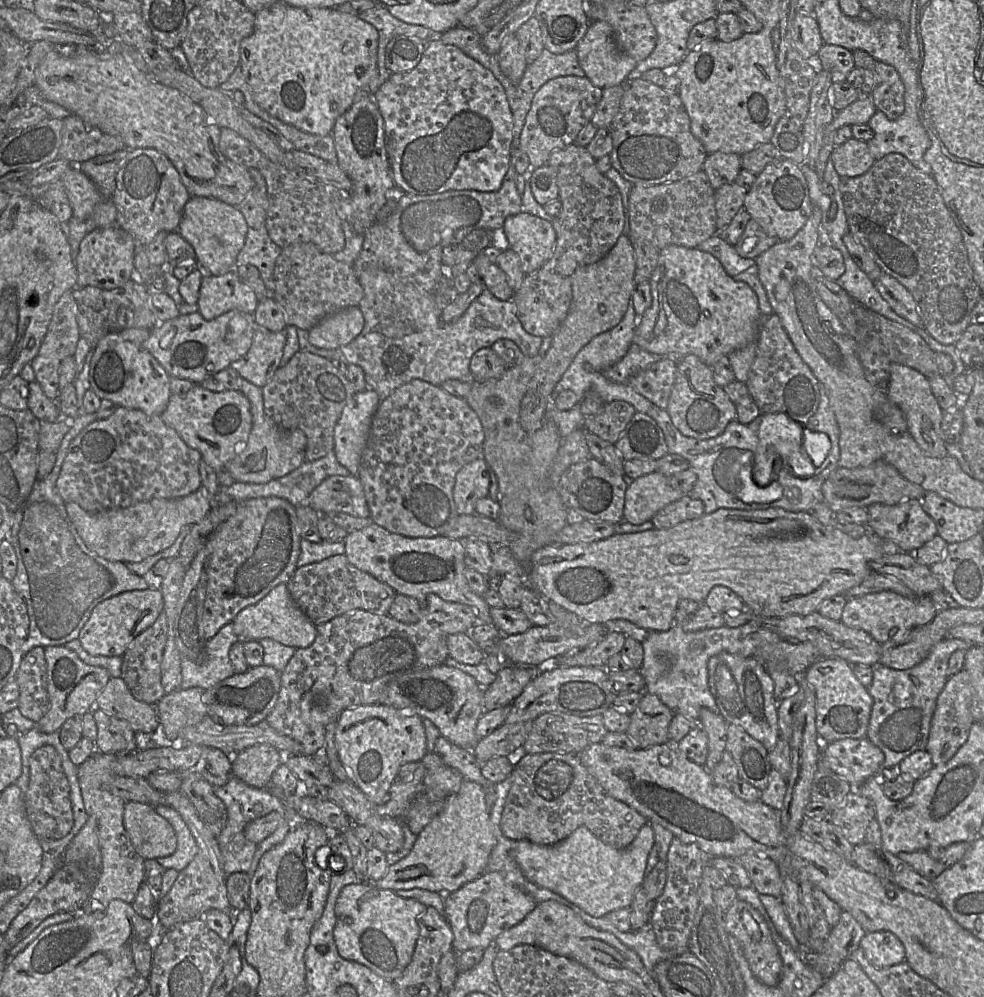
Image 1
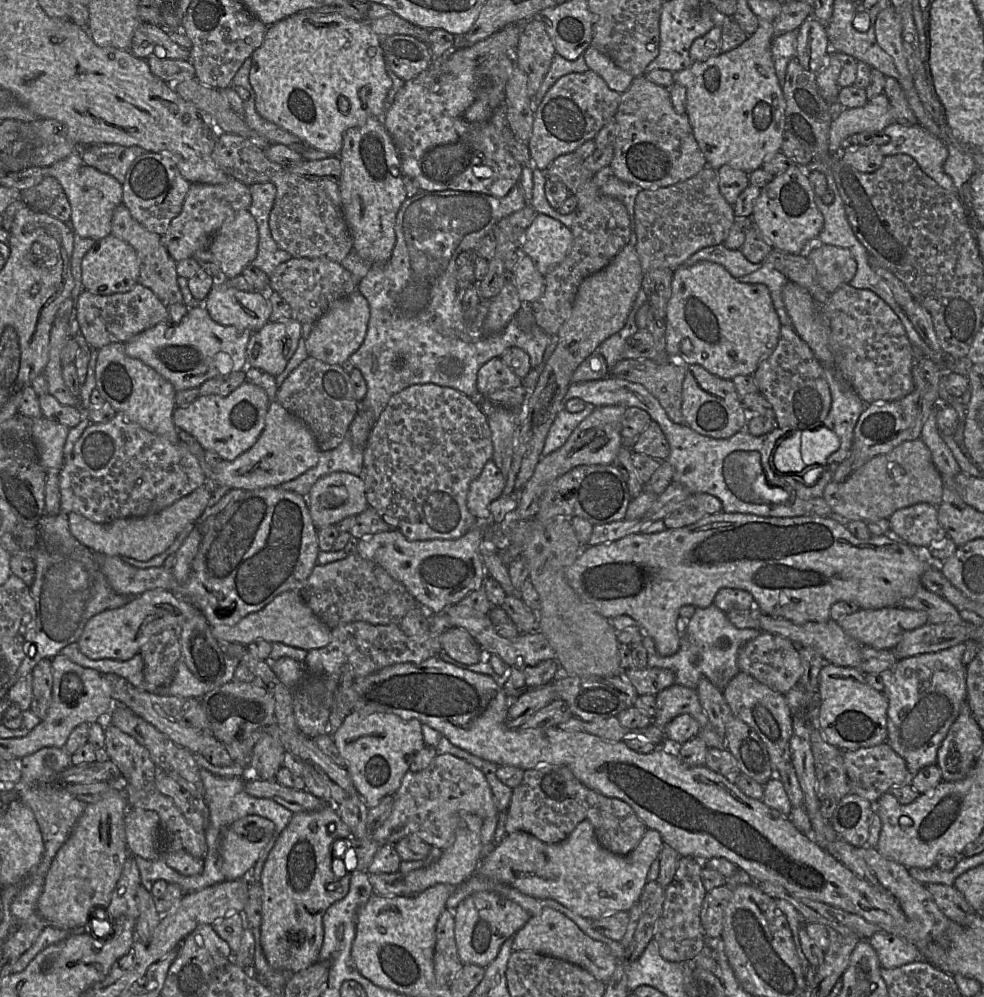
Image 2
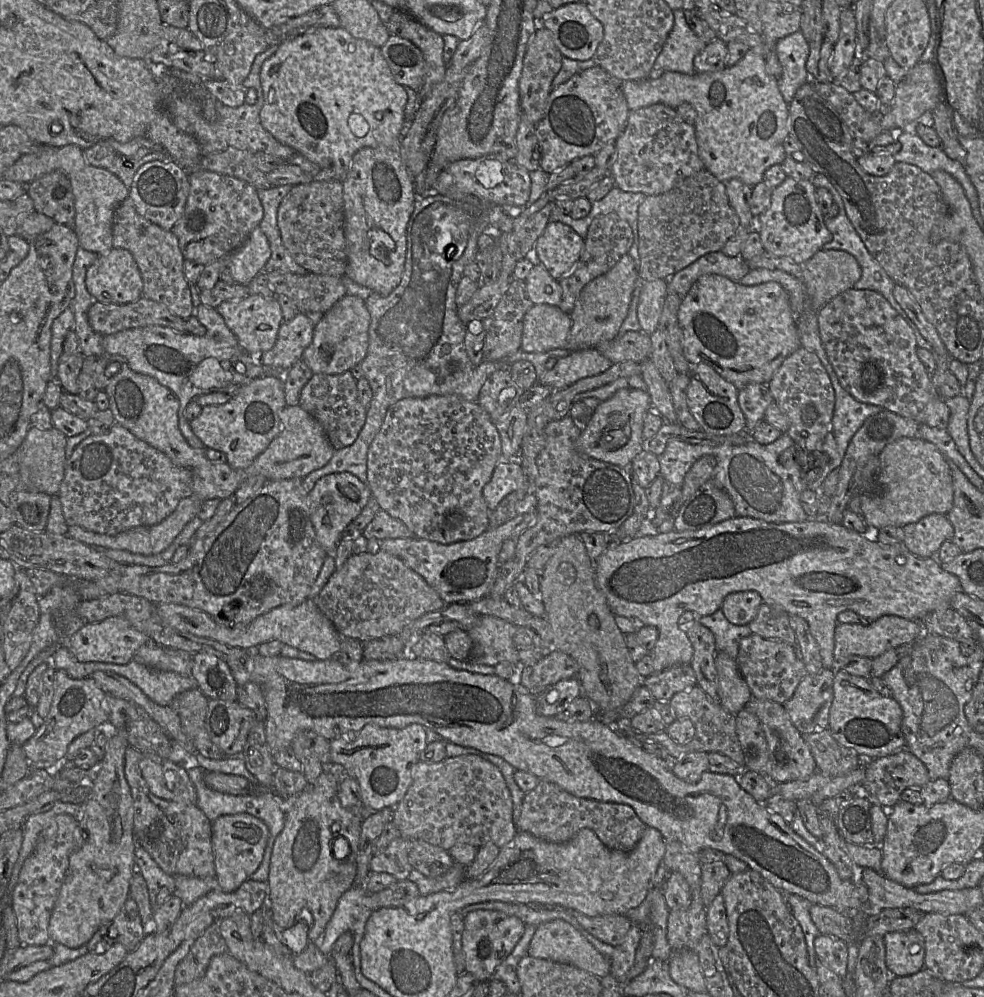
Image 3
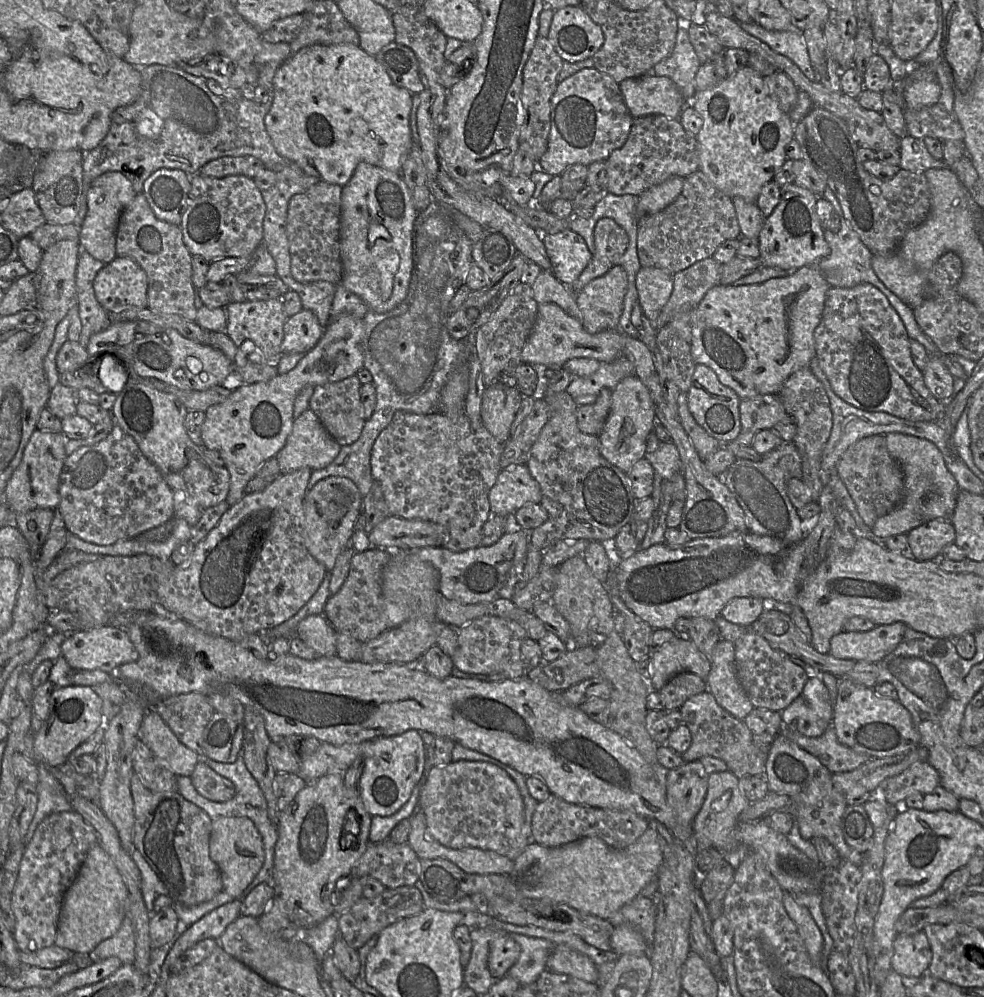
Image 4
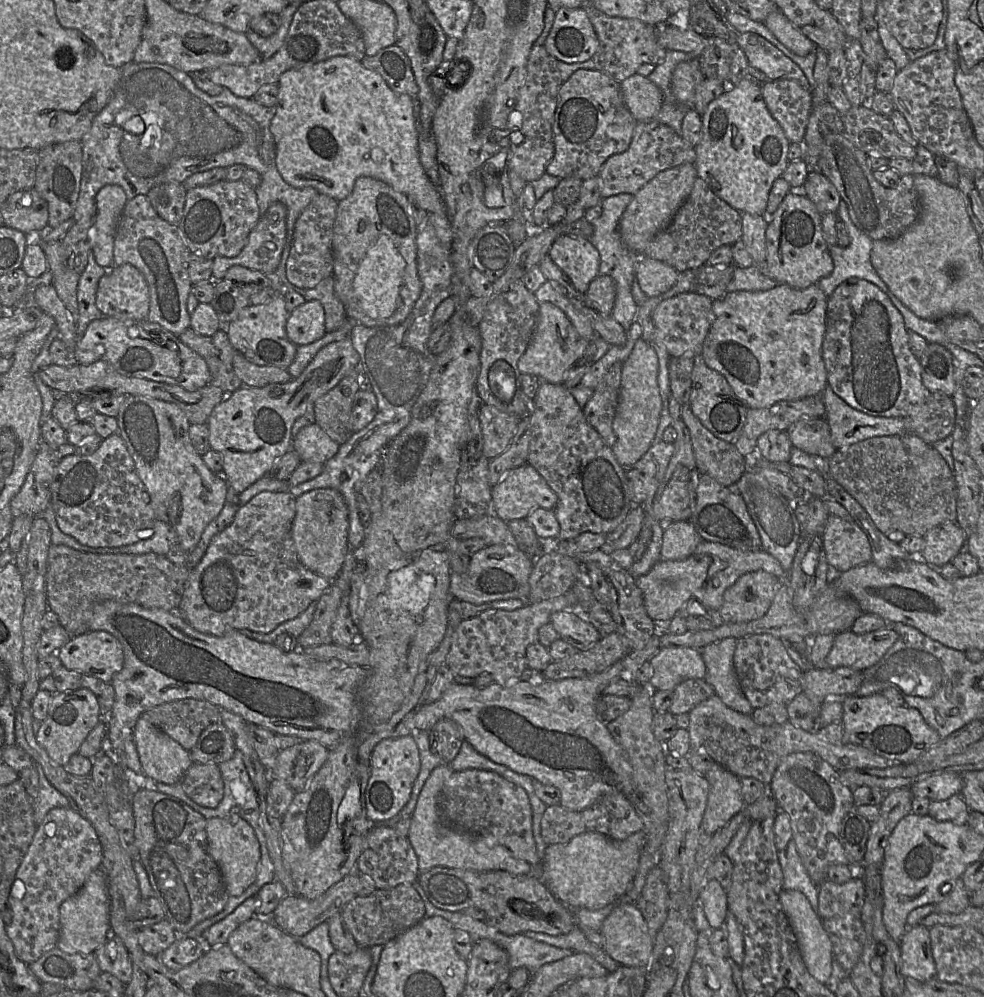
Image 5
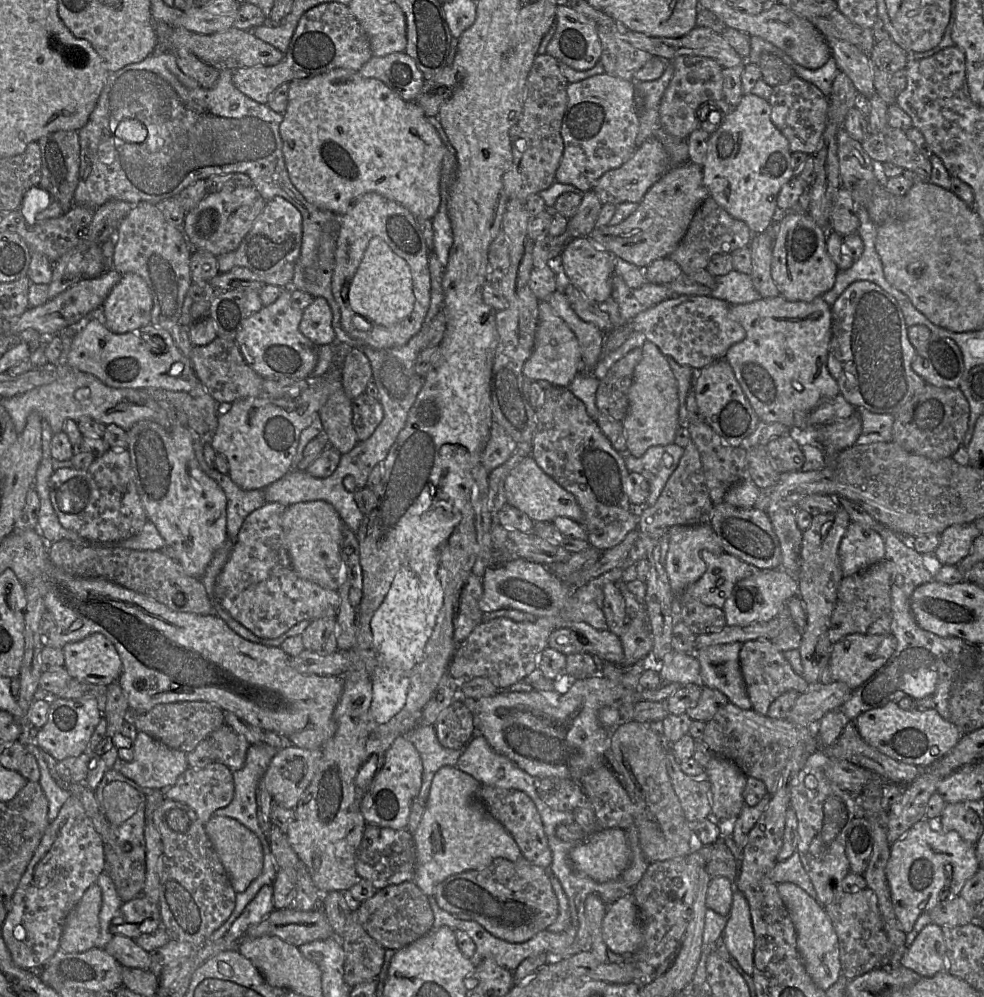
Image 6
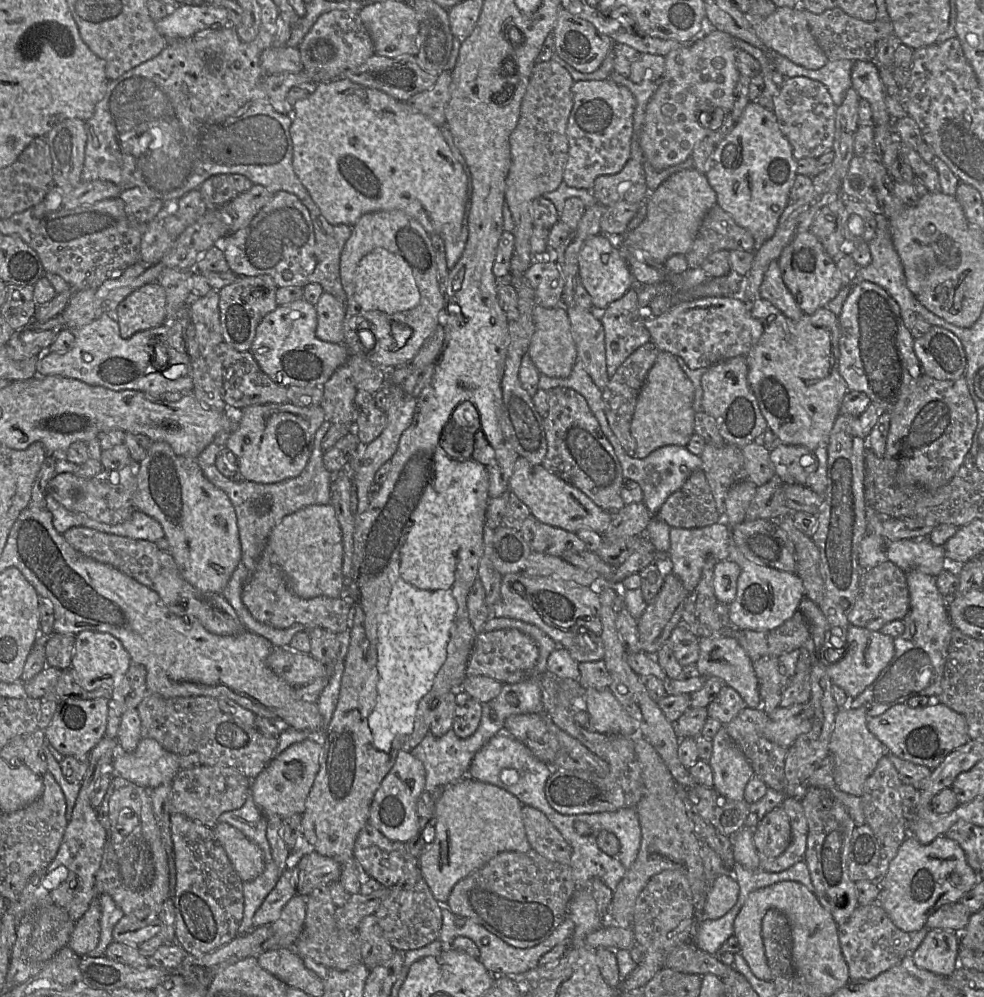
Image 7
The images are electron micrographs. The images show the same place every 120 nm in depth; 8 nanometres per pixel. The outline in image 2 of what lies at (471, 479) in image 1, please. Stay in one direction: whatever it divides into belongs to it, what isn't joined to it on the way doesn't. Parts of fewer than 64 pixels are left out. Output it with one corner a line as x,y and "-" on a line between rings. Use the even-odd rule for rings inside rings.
491,459
485,464
481,474
470,484
467,507
480,522
490,521
490,504
502,496
506,483
507,477

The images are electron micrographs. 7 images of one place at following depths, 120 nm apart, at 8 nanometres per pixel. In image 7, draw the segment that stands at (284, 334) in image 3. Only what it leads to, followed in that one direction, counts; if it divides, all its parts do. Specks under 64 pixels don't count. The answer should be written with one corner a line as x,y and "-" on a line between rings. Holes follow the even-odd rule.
322,293
317,304
316,336
332,344
343,344
343,321
346,314
346,303
340,302
329,293

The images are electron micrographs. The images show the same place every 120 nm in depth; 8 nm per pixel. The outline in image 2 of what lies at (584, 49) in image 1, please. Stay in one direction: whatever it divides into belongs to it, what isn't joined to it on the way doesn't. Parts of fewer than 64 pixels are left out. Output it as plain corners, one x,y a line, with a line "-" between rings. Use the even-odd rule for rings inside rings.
590,45
582,55
589,70
597,73
608,87
620,94
632,84
634,77
618,67
608,56

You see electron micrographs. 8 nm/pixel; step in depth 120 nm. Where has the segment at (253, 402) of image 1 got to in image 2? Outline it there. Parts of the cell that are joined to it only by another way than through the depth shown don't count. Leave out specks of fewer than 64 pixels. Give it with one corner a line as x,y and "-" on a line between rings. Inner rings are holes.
246,367
246,382
261,387
269,399
269,409
265,427
255,444
233,461
221,461
211,472
211,481
218,487
255,490
266,487
279,487
314,467
320,450
309,428
297,417
290,414
278,402
276,377
256,368

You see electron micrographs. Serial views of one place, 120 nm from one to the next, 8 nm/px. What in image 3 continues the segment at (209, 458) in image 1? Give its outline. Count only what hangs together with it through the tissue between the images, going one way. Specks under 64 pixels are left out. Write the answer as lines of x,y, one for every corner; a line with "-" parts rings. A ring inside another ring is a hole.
263,375
248,380
225,404
202,407
199,416
191,420
189,425
206,448
215,449
226,455
231,468
245,469
279,434
280,413
286,406
283,378

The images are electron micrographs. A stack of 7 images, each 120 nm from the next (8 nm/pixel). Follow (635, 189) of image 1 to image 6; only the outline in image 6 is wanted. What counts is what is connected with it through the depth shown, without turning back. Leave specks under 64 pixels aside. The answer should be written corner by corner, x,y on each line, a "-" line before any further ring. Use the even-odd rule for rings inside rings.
709,195
696,210
687,232
668,258
675,261
684,274
693,274
706,269
714,256
748,247
752,237
753,232
746,223
732,217

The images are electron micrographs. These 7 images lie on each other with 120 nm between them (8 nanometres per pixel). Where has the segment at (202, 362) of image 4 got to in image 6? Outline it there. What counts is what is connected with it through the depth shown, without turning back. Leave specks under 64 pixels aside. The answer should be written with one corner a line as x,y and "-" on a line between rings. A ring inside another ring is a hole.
97,312
95,316
88,319
84,327
79,324
74,327
75,336
67,357
68,364
99,378
104,384
114,388
144,389
150,387
189,393
201,382
195,374
190,358
179,350
172,335
167,330
161,329
162,331
153,335
164,343
163,349
159,350
150,343
147,335
142,333
113,333
106,327
104,317
-
175,362
183,364
183,370
178,376
170,374
170,369

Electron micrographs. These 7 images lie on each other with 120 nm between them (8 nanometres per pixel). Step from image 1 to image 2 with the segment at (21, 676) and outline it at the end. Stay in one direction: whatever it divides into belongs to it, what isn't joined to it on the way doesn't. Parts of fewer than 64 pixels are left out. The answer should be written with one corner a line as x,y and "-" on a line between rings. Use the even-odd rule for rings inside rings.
50,659
40,660
31,671
33,696
30,711
45,719
52,700
53,673

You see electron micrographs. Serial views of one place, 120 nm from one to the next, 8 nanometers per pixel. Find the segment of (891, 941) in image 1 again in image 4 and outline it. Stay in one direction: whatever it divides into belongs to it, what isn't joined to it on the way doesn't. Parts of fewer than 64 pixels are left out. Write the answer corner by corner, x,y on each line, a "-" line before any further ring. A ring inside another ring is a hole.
923,931
897,935
893,948
891,962
893,971
906,978
907,981
918,980
927,974
932,960
932,951

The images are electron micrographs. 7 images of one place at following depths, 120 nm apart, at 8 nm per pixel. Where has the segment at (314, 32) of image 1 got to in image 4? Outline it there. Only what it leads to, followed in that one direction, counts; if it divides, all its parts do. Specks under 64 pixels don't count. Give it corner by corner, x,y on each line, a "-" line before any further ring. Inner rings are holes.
349,43
335,45
316,44
304,47
297,53
291,54
280,64
273,77
273,87
273,102
269,112
264,118
266,131
270,136
277,153
295,163
305,174
318,177
320,181
337,184
340,187
343,187
348,183
355,168
361,162
366,162
373,166
401,174
402,164
412,147
409,115
411,110
411,95
413,93
395,85
385,68
377,61
375,56
366,53
360,48
360,45

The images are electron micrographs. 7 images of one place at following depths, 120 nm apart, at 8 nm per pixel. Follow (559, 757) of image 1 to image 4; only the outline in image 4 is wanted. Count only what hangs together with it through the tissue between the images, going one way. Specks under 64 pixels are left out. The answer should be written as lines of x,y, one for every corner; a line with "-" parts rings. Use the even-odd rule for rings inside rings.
551,794
538,802
532,817
531,832
535,842
543,846
561,846
586,836
596,836
608,846
622,849
635,842
647,829
648,820
630,810
596,808
566,802

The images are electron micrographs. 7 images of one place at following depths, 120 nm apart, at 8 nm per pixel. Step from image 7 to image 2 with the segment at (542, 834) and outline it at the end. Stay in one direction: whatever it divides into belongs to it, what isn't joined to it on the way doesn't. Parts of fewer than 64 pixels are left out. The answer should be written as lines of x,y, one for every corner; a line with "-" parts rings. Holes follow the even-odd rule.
451,754
436,755
421,771
408,770
393,796
390,816
371,834
380,846
396,843
408,835
416,835
429,845
444,850
453,843
462,815
471,813
485,819
499,813
483,772

